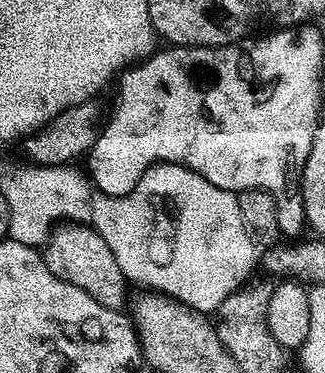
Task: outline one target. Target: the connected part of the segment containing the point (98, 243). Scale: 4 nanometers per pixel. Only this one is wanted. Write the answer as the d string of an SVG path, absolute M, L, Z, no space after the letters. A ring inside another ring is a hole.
M73 222L56 226L51 231L41 254L49 269L61 281L77 285L77 289L85 289L85 293L89 293L89 297L93 297L93 301L97 301L103 307L118 311L124 306L122 303L127 299L129 280L121 273L117 257L113 257L109 245L105 245L105 241L94 227Z

